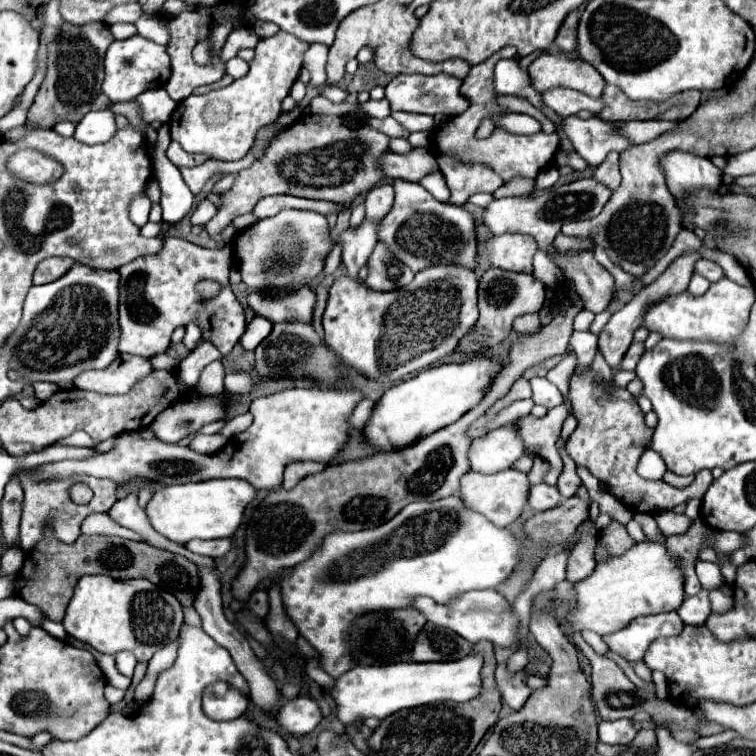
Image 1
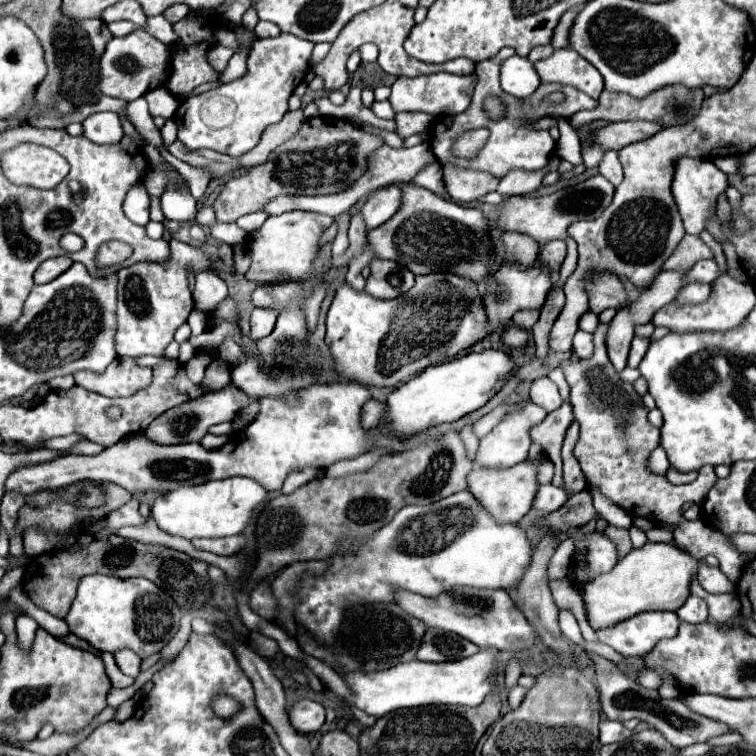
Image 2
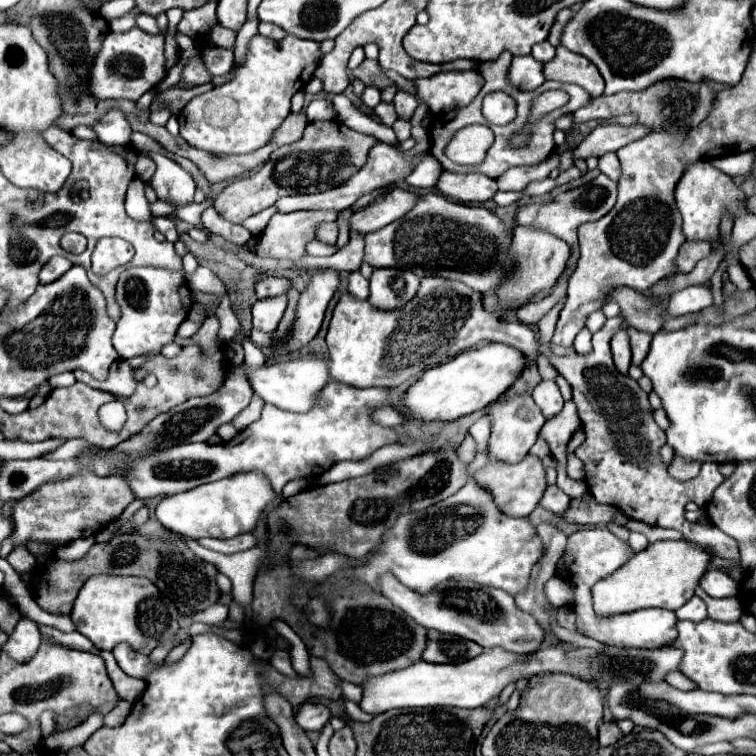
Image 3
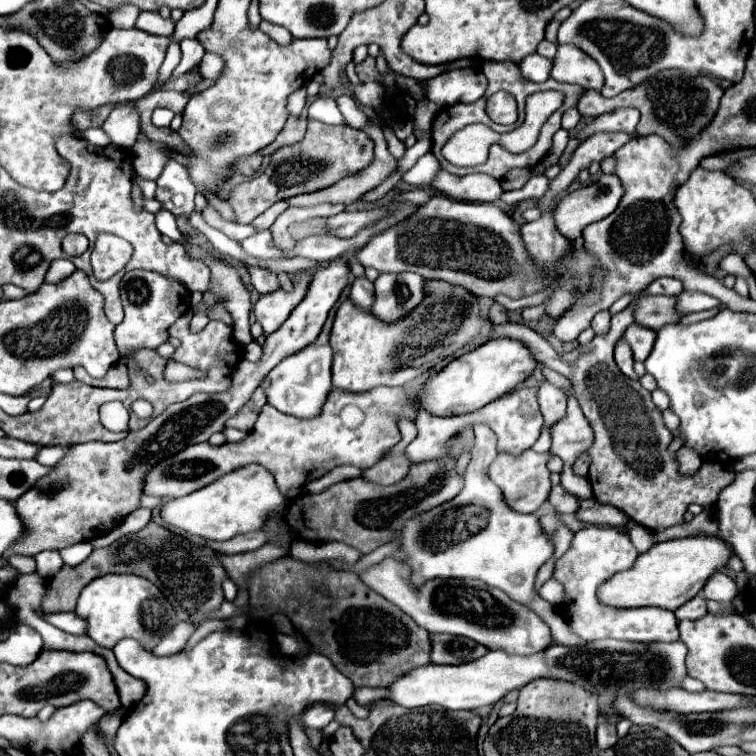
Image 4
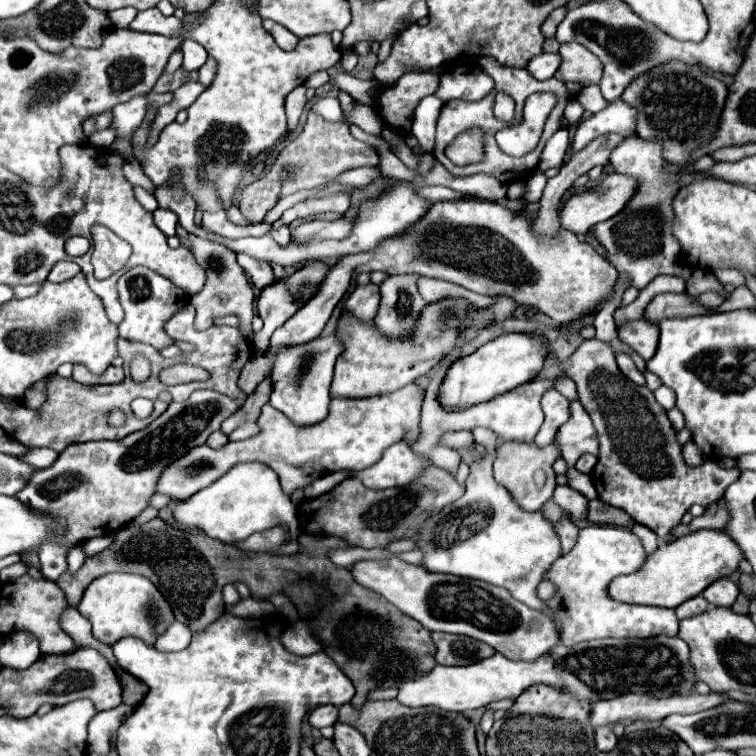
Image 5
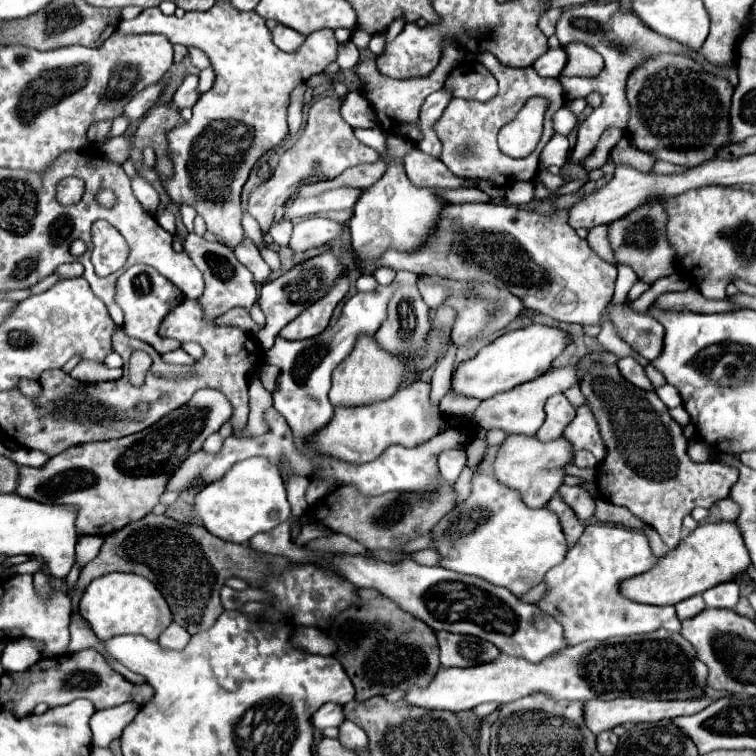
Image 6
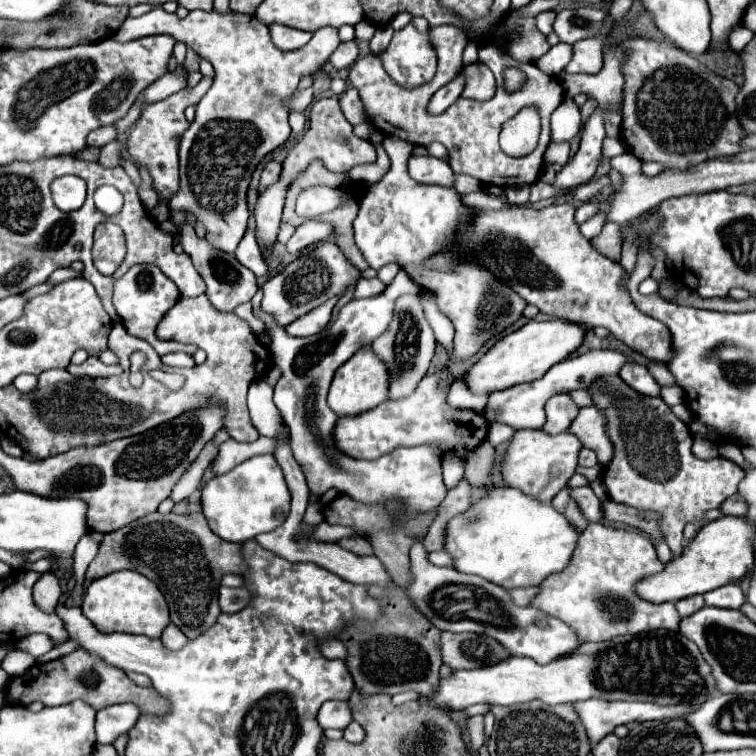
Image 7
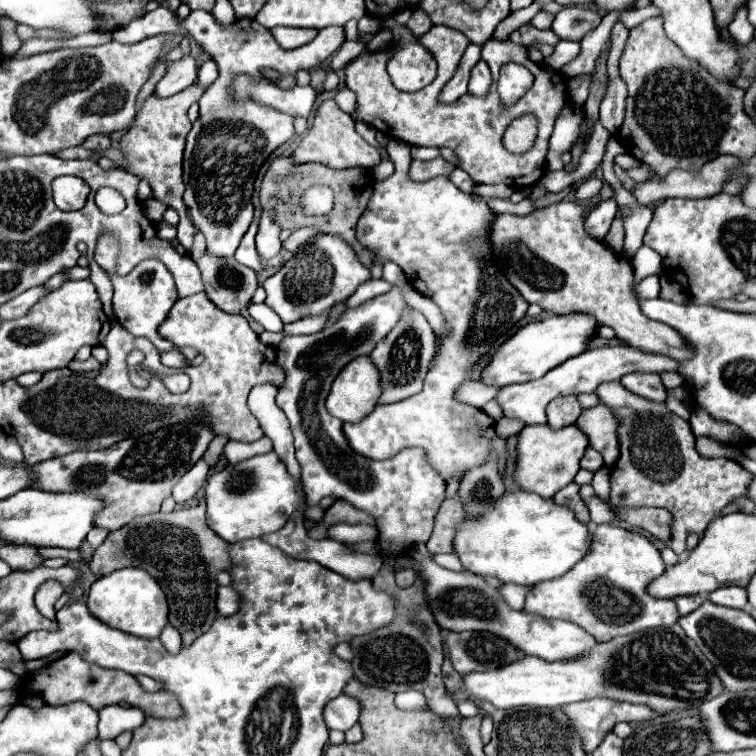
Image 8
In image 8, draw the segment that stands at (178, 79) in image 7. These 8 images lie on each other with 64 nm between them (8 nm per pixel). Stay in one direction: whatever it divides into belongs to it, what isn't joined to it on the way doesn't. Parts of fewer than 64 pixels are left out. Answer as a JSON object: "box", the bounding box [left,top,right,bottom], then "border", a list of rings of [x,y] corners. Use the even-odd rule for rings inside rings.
{"box":[154,56,198,98],"border":[[[182,56],[180,60],[172,62],[168,66],[168,72],[166,76],[158,82],[154,94],[166,98],[166,96],[172,96],[184,88],[188,88],[190,84],[196,82],[196,76],[198,76],[198,64],[196,64],[196,58],[194,56]]]}

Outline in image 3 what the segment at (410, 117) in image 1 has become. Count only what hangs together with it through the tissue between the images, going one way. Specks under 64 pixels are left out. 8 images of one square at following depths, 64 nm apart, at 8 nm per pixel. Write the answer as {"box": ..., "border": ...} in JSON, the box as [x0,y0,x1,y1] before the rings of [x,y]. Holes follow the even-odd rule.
{"box":[392,120,410,142],"border":[[[396,120],[394,122],[394,126],[392,126],[392,130],[396,132],[396,138],[398,138],[398,142],[404,142],[404,140],[408,140],[410,138],[410,122],[408,120]]]}

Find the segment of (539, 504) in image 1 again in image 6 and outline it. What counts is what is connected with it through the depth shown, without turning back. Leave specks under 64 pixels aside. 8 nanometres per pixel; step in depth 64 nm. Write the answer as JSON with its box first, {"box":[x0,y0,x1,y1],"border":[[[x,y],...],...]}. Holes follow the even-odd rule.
{"box":[558,486,596,520],"border":[[[560,486],[558,494],[564,498],[564,502],[568,502],[568,506],[572,506],[572,510],[576,510],[576,516],[580,520],[590,520],[594,516],[594,508],[596,508],[596,498],[584,488],[584,486]]]}

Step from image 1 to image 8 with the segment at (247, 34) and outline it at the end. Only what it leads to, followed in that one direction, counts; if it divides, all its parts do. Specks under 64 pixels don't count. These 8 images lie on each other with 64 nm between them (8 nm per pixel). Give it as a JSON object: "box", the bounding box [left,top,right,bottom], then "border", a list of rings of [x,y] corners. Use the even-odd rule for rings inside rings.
{"box":[100,84,204,250],"border":[[[196,84],[188,86],[186,90],[170,96],[170,98],[158,98],[156,94],[150,94],[144,100],[132,126],[126,130],[126,134],[120,140],[120,152],[124,154],[122,158],[124,158],[126,166],[112,162],[112,160],[100,160],[100,166],[104,170],[120,168],[120,170],[132,172],[140,180],[148,180],[148,184],[152,188],[152,196],[178,212],[178,216],[180,216],[178,242],[186,250],[190,250],[196,232],[194,232],[192,220],[188,218],[186,204],[182,200],[182,194],[186,190],[186,186],[182,182],[182,154],[184,154],[184,146],[186,146],[186,136],[192,128],[192,124],[188,120],[188,108],[200,100],[200,94],[204,94],[204,90],[198,88]]]}

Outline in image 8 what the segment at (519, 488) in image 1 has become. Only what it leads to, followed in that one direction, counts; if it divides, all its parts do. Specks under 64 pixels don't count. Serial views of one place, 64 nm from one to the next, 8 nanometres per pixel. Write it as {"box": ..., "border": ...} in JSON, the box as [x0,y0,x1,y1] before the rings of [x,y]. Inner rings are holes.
{"box":[514,424,588,498],"border":[[[532,424],[532,426],[526,426],[520,432],[516,448],[518,448],[518,466],[516,466],[516,472],[514,472],[516,484],[522,486],[526,492],[536,492],[542,498],[552,498],[560,488],[564,488],[566,484],[570,484],[574,480],[574,476],[578,474],[580,460],[584,456],[584,450],[588,448],[588,438],[586,438],[586,434],[576,424],[558,428],[558,430],[550,428],[548,424]]]}

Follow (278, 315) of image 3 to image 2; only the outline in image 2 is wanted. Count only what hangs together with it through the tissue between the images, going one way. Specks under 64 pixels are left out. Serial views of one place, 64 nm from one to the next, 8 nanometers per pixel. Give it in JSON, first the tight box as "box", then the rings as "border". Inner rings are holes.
{"box":[250,308,278,340],"border":[[[254,308],[252,318],[250,318],[250,338],[258,340],[262,336],[268,336],[274,330],[278,318],[278,310],[268,310],[268,308]]]}

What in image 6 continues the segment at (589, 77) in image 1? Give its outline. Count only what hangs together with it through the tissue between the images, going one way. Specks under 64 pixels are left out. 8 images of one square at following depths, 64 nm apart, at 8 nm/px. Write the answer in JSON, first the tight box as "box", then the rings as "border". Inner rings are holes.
{"box":[564,42,604,76],"border":[[[572,42],[566,46],[568,50],[568,64],[564,66],[564,76],[596,76],[600,74],[604,62],[600,54],[584,44],[584,42]]]}

